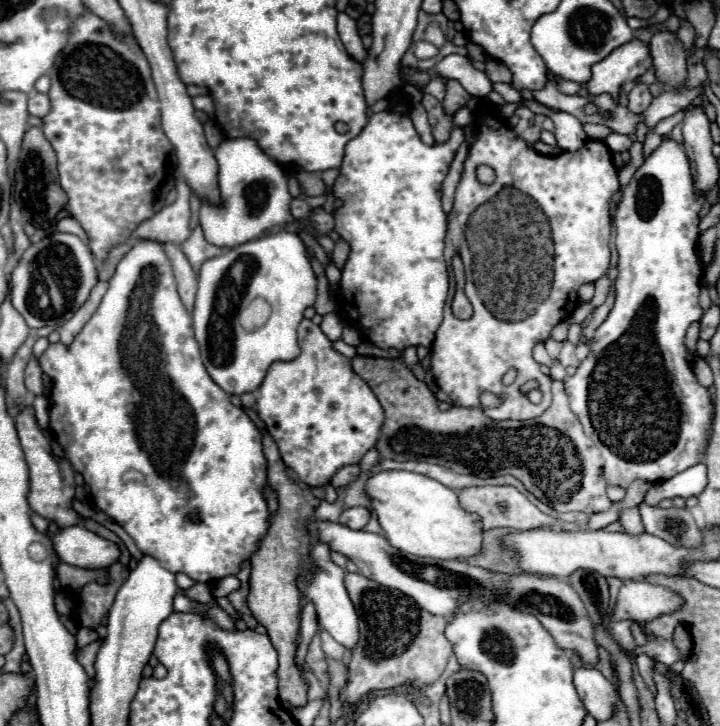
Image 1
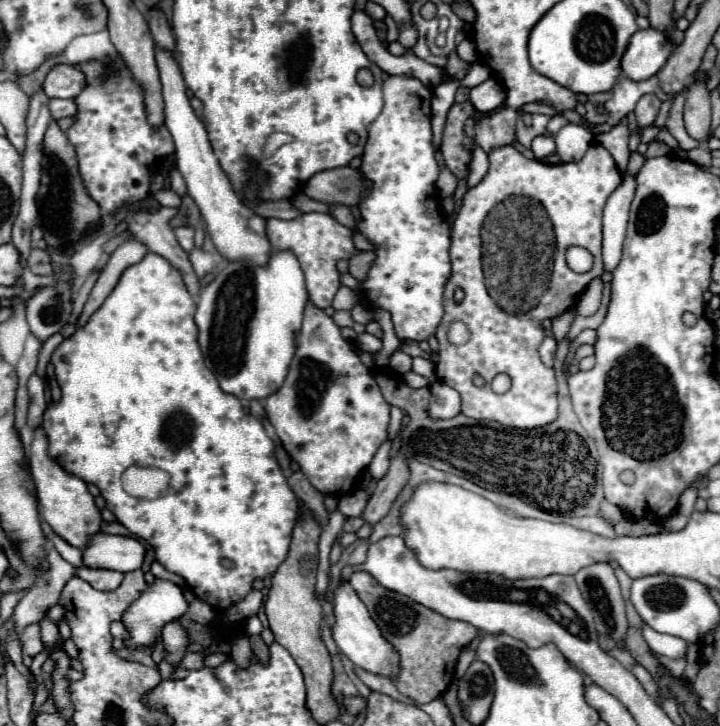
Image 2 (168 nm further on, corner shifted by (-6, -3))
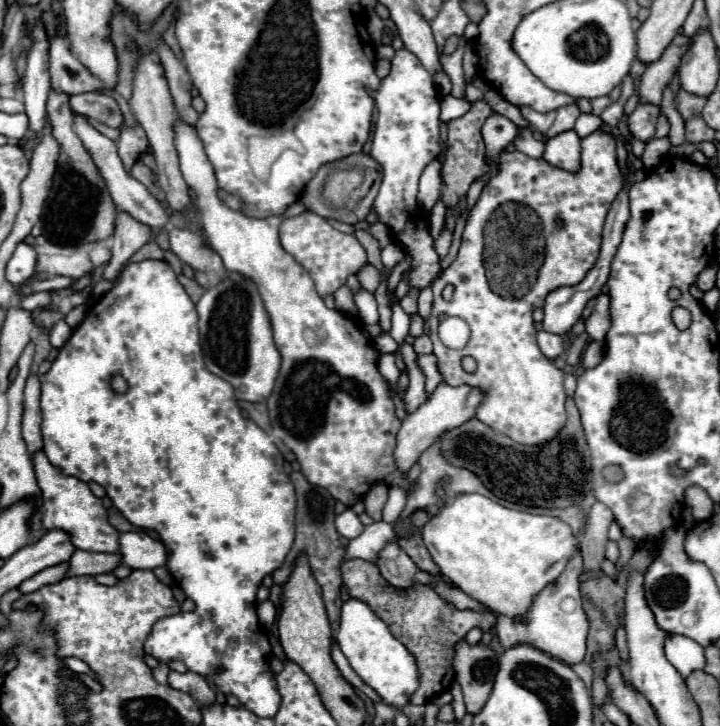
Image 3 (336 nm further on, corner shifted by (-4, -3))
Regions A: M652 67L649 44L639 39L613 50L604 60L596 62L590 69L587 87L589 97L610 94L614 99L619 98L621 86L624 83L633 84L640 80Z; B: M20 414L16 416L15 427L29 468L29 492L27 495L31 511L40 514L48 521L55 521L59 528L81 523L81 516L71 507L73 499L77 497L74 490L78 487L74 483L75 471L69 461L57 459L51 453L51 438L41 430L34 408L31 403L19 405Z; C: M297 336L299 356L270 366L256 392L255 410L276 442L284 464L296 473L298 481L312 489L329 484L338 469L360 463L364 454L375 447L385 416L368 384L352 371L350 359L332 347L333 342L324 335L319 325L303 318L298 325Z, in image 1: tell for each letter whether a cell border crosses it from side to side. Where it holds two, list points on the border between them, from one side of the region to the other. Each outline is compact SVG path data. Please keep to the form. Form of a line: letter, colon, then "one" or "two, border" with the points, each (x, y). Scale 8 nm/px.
A: one
B: one
C: one

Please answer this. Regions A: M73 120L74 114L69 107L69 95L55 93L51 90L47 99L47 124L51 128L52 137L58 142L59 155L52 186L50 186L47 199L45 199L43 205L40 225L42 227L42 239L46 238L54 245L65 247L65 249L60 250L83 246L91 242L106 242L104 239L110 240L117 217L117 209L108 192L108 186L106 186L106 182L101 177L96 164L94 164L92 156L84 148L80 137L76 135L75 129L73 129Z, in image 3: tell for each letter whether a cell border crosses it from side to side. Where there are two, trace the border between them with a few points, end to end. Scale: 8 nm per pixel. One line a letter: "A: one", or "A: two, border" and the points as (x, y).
A: one

